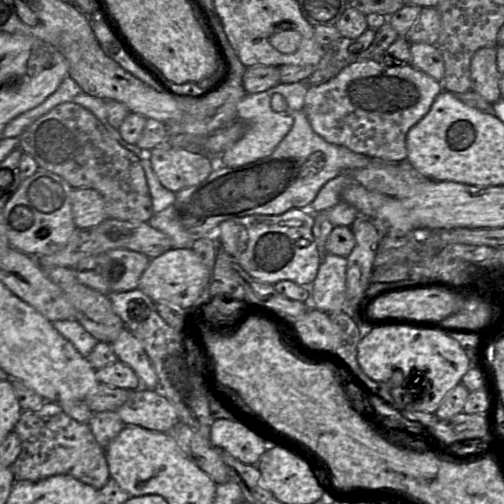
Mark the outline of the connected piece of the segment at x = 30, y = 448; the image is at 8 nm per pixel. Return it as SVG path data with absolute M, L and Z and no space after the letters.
M45 401L35 410L22 411L14 430L21 440L21 452L11 466L15 481L37 482L54 475L70 475L100 490L111 478L105 450L94 438L88 423L80 423L69 417L58 403Z

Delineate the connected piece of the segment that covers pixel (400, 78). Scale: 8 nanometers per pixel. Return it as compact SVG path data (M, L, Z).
M358 60L329 81L309 86L302 110L313 131L325 141L366 155L377 162L401 163L407 158L407 132L428 113L443 90L442 81L435 80L411 64L387 66L374 60Z

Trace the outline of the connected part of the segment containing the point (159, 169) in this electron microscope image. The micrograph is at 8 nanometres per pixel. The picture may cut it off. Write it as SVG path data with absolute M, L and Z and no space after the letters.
M158 146L149 158L160 183L174 193L203 182L214 170L205 154L178 147Z

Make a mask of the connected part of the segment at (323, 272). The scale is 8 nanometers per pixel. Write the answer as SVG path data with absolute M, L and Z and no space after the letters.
M324 253L317 276L310 286L311 306L324 312L348 310L347 258Z

